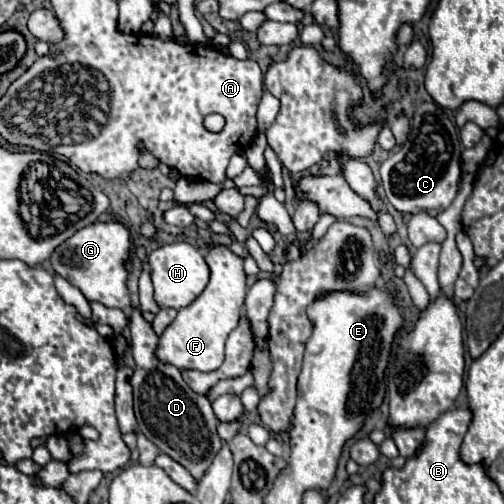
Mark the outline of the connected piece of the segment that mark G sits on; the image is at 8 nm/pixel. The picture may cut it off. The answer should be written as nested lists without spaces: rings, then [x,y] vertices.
[[[95,222],[95,224],[81,228],[69,240],[65,240],[61,246],[57,246],[55,252],[51,254],[51,266],[53,266],[55,274],[71,280],[71,284],[77,286],[89,302],[99,302],[107,308],[123,310],[125,306],[131,304],[129,290],[127,290],[127,268],[125,268],[125,262],[129,260],[129,252],[131,252],[131,234],[121,222]]]

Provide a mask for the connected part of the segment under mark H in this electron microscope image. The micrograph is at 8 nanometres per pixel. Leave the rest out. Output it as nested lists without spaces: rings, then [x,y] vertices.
[[[175,242],[167,246],[159,246],[149,254],[149,270],[155,286],[155,302],[159,308],[183,308],[189,306],[205,288],[209,280],[209,266],[203,256],[187,242]]]

